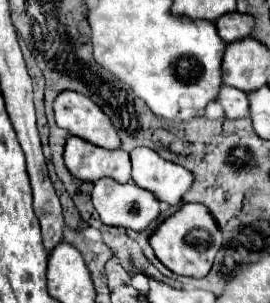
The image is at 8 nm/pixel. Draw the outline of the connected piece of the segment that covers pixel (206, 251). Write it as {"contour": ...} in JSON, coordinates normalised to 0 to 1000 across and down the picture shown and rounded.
{"contour":[[[678,673],[641,713],[604,726],[559,772],[559,812],[574,825],[574,845],[633,898],[707,917],[752,917],[781,891],[796,838],[819,818],[819,799],[819,759],[781,700],[759,693],[752,673]]]}

